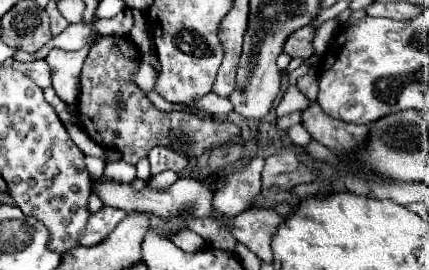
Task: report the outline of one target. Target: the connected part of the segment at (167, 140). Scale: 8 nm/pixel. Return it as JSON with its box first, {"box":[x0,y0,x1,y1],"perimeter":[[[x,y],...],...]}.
{"box":[77,36,239,164],"perimeter":[[[97,36],[91,46],[79,82],[81,92],[77,98],[77,126],[89,134],[93,142],[103,148],[115,148],[123,154],[125,162],[135,164],[149,154],[149,148],[157,144],[185,150],[191,158],[201,156],[215,146],[229,146],[233,138],[239,138],[239,128],[231,122],[201,120],[185,112],[161,112],[157,110],[145,92],[133,84],[133,74],[139,70],[141,54],[133,40],[127,36]]]}

